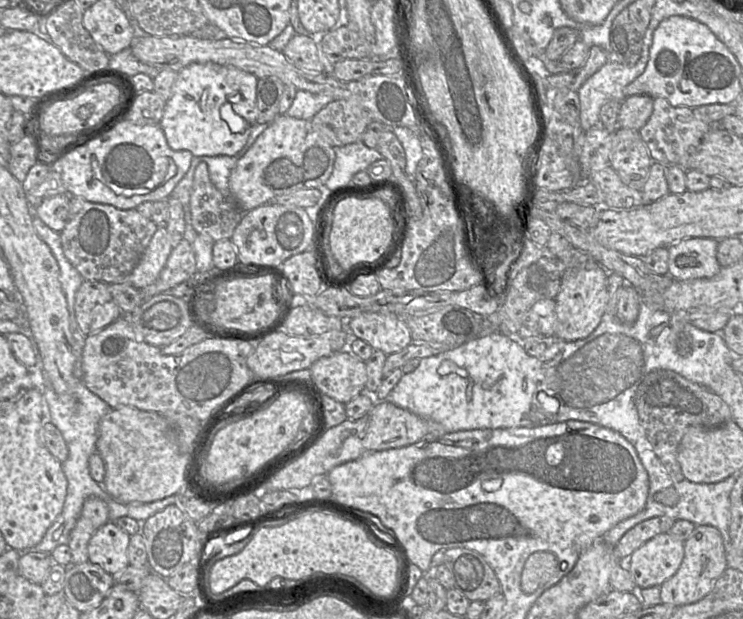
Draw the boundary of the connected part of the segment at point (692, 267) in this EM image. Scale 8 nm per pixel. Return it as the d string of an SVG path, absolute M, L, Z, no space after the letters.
M687 238L669 245L668 275L674 280L711 278L721 269L717 261L718 240Z

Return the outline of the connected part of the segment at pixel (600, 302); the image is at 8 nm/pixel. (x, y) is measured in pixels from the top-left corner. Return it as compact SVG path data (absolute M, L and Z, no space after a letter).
M597 263L594 269L570 268L562 273L561 287L554 298L556 321L554 337L576 341L588 337L600 324L606 311L608 272Z

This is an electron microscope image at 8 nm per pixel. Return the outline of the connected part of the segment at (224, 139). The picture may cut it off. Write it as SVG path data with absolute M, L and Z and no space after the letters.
M193 63L185 68L181 69L178 72L177 79L172 88L172 96L169 100L167 100L162 119L159 123L159 126L162 128L165 138L169 147L174 151L180 150L188 150L190 151L193 156L219 156L219 155L227 155L227 156L234 156L236 155L246 144L253 128L257 124L257 117L258 117L258 108L256 102L256 87L257 87L258 78L248 72L242 71L235 67L229 66L222 66L215 63L205 63L205 64L198 64Z

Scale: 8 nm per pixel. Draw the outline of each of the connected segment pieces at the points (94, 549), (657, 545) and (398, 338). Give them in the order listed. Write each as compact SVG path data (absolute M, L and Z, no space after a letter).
M108 521L93 534L88 542L88 558L110 575L129 565L130 535Z
M670 533L656 535L640 546L623 563L631 573L637 589L661 586L671 578L684 558L684 542Z
M363 313L346 320L346 328L350 339L359 338L386 355L397 353L412 342L406 323L394 313Z

